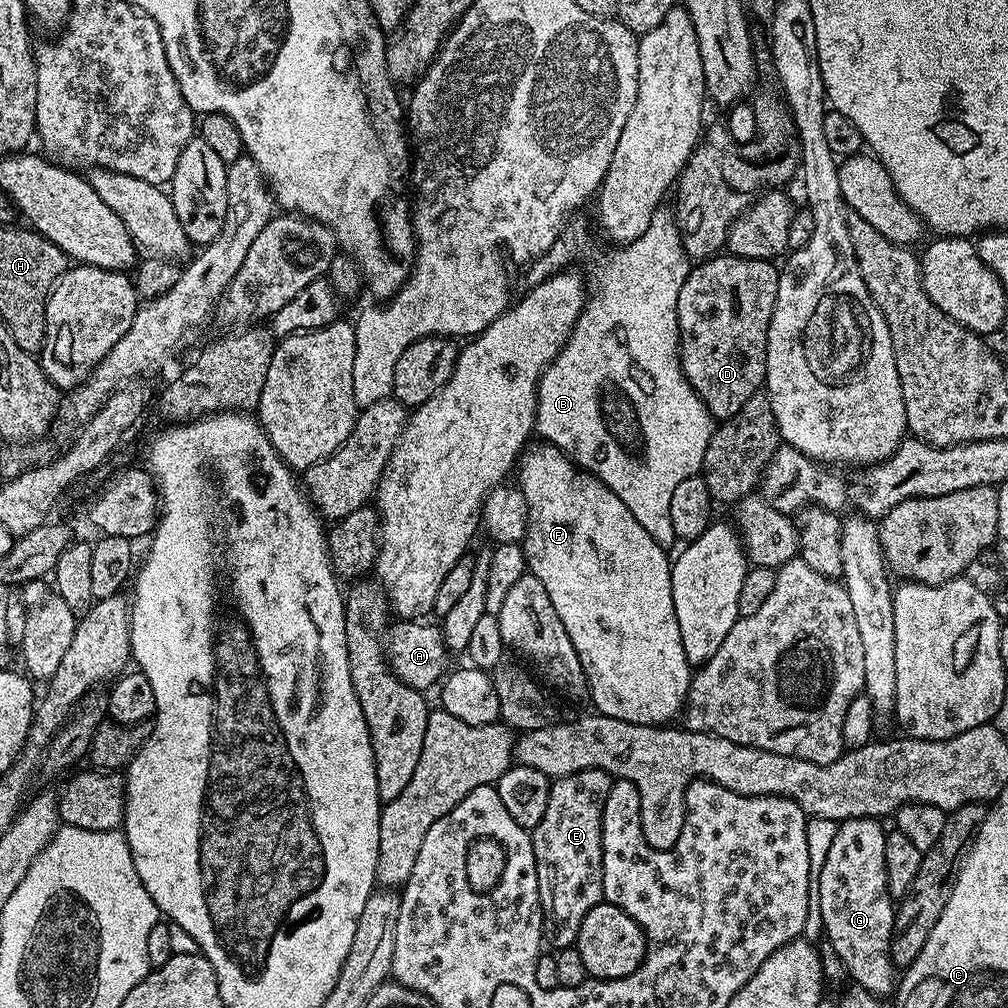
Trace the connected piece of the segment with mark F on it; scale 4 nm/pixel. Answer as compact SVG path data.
M547 442L537 443L537 448L529 447L518 460L520 480L518 486L526 498L528 507L528 525L524 531L522 547L528 563L530 575L538 578L542 586L546 586L546 594L550 594L550 602L554 602L554 610L558 610L558 618L562 618L562 626L566 626L566 634L570 634L570 642L574 642L574 650L578 650L578 658L582 662L582 670L588 676L588 696L597 713L601 716L613 716L635 724L667 725L681 715L684 699L688 696L688 687L692 681L693 665L686 658L686 650L682 650L682 634L678 630L678 614L674 614L674 594L672 593L672 565L667 556L665 545L654 542L646 530L642 530L642 522L626 510L626 502L614 494L597 476L590 472L578 470L576 463L562 450Z

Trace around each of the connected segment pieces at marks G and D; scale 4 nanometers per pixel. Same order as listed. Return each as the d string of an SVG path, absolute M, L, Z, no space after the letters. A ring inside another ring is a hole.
M863 816L839 821L822 874L819 875L819 905L822 906L824 936L842 960L852 984L870 990L870 994L891 997L898 987L898 969L892 963L892 931L896 904L886 886L886 828L879 819Z
M717 254L697 263L678 290L680 369L717 421L738 414L746 398L764 388L766 338L779 277L773 261Z

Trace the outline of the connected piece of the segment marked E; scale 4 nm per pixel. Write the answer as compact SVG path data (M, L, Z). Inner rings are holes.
M591 768L552 780L542 822L531 829L538 870L538 898L544 915L543 943L559 950L575 945L582 918L604 900L602 886L602 814L613 777Z

